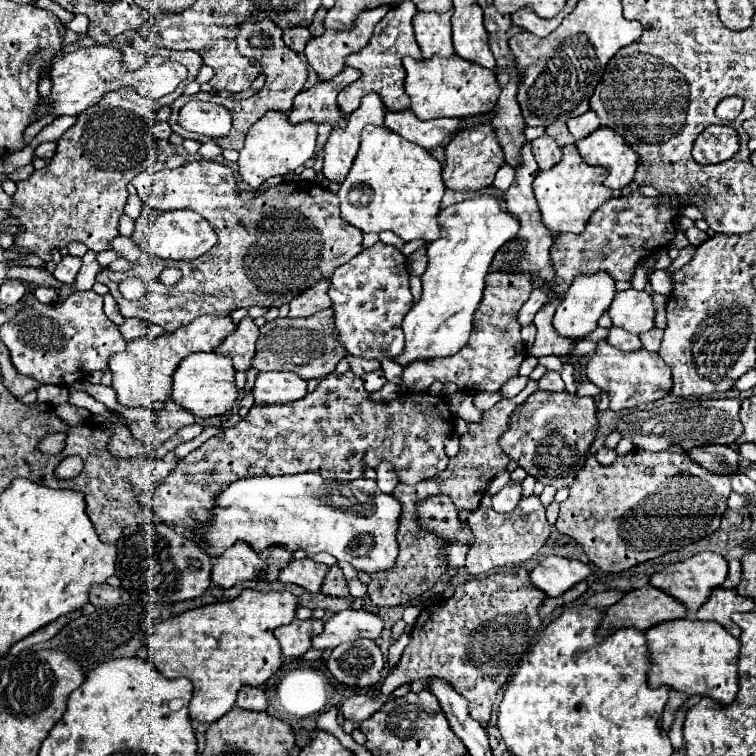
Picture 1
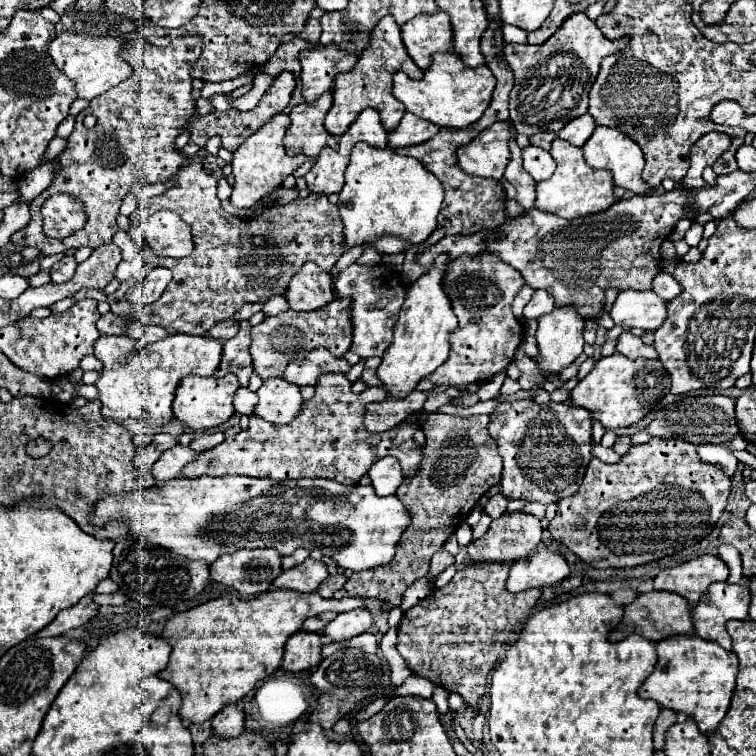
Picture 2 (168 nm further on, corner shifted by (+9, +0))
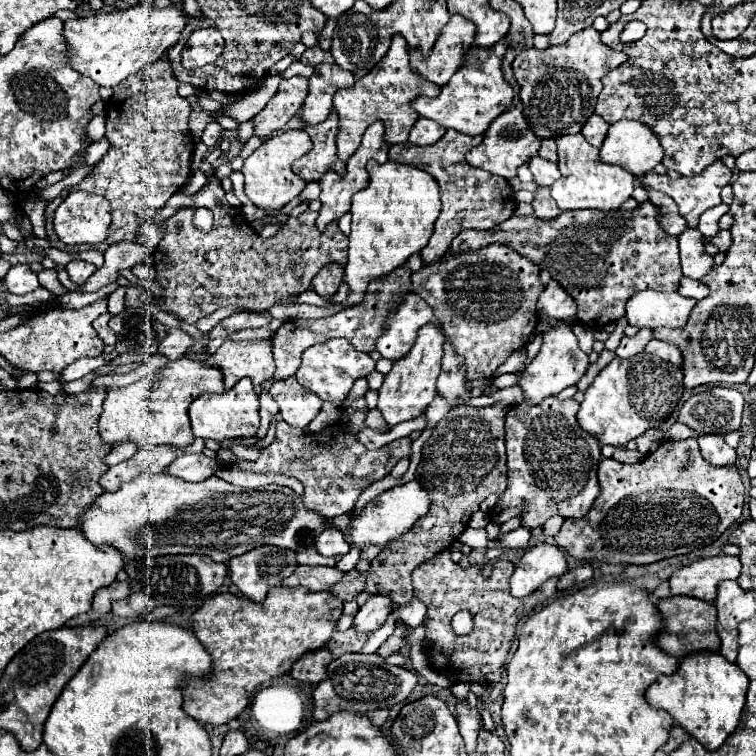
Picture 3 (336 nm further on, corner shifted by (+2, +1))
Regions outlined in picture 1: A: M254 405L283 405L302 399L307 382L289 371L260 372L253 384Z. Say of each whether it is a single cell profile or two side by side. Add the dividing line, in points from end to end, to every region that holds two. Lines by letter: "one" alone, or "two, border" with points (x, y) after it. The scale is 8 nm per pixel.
A: one

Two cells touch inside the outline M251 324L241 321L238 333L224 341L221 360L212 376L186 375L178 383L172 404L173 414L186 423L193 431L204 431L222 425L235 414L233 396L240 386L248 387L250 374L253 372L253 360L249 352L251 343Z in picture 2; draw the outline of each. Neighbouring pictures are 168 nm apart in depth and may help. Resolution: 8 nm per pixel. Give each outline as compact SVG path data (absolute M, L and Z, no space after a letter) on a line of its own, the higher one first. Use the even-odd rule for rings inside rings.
M241 321L238 333L233 338L224 341L221 360L214 372L216 377L232 372L237 376L242 386L248 387L250 374L253 372L253 360L249 352L251 343L251 324Z
M232 372L222 377L186 375L174 392L172 404L174 417L186 423L193 431L201 432L222 425L235 414L233 396L240 386L237 376Z

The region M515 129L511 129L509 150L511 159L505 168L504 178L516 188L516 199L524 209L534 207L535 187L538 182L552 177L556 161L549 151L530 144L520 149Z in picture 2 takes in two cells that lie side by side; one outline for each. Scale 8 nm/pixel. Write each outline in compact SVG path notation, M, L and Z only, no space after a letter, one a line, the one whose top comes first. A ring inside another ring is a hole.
M511 129L511 138L509 141L509 150L511 153L511 159L507 167L505 168L504 178L508 180L514 188L516 188L516 199L524 209L530 209L534 207L534 199L536 196L535 187L536 181L526 169L523 168L522 153L520 146L516 143L515 129Z
M530 144L521 150L523 168L534 178L536 183L552 177L556 161L549 151Z

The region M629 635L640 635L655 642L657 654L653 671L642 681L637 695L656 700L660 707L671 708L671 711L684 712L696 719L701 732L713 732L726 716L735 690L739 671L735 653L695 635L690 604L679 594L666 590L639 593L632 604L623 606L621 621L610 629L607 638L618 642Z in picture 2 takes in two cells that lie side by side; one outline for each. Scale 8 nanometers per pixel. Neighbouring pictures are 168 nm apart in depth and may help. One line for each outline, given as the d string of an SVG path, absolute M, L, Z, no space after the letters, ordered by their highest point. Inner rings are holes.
M652 590L651 592L639 593L632 604L623 606L621 621L610 629L607 638L610 642L618 642L629 635L640 635L652 642L657 642L675 634L695 635L690 604L685 598L674 592Z
M675 634L664 640L655 642L657 661L652 673L642 681L637 695L640 698L656 700L660 707L671 708L671 711L685 713L696 719L701 732L713 732L726 716L731 698L735 690L736 678L739 671L739 660L733 651L725 650L712 640L700 639L698 635Z

